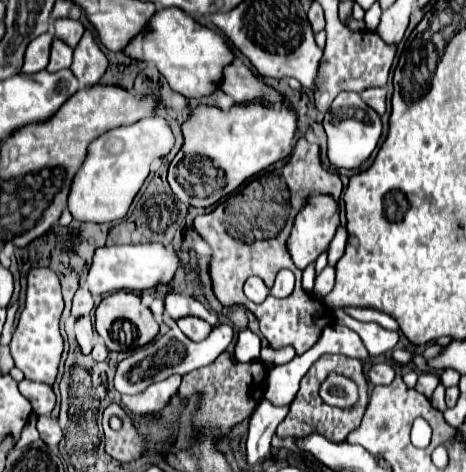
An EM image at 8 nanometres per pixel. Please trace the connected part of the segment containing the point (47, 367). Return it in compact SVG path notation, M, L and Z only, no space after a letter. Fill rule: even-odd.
M34 268L28 274L28 290L26 290L26 306L20 314L18 326L14 328L10 350L14 364L24 372L26 378L54 384L56 372L58 372L58 362L62 354L62 336L58 330L58 320L64 310L64 300L60 292L60 282L58 276L50 268Z

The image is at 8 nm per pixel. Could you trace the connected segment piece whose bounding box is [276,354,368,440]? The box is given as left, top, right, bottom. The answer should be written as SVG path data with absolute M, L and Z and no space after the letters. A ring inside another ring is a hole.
M328 354L328 356L322 356L308 372L306 376L302 378L300 382L300 390L298 390L298 396L296 400L292 402L292 408L290 408L290 414L284 418L279 424L276 430L276 434L280 438L288 436L304 438L306 434L312 434L312 432L318 432L330 440L344 440L352 430L356 430L360 426L360 420L364 416L364 410L366 410L366 404L368 404L368 380L366 380L366 374L364 374L364 368L362 368L362 362L360 360L354 360L354 358L348 358L348 356L334 356L334 354ZM330 372L336 372L336 374L344 374L346 378L354 380L358 384L358 402L350 408L334 408L334 406L328 406L318 390L320 390L320 384L328 378Z

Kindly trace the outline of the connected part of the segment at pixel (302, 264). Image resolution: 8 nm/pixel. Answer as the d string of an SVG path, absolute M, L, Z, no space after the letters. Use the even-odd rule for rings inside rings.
M310 194L306 204L302 206L302 210L296 214L294 226L292 226L292 232L290 232L290 238L288 238L288 252L292 256L292 262L300 270L304 270L308 264L316 262L316 258L322 252L328 250L328 244L334 238L338 226L340 226L338 202L334 202L334 198L328 196L328 194Z

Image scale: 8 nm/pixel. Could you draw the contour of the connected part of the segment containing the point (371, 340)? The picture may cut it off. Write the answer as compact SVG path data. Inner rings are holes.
M334 310L334 320L338 324L344 324L348 326L350 330L358 332L364 346L368 348L370 356L376 358L388 350L392 350L398 342L398 332L390 332L390 330L384 330L382 326L374 324L374 322L360 322L360 320L354 320L352 316L348 316L344 310Z

